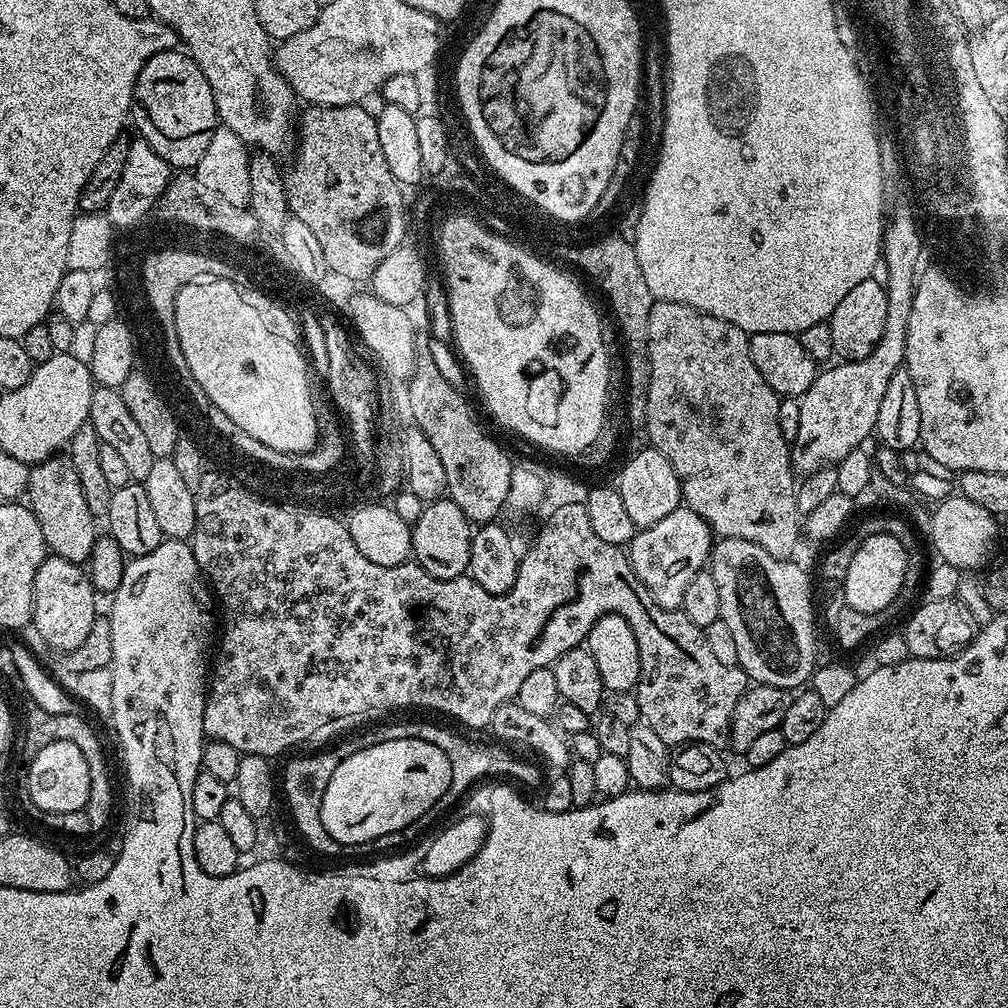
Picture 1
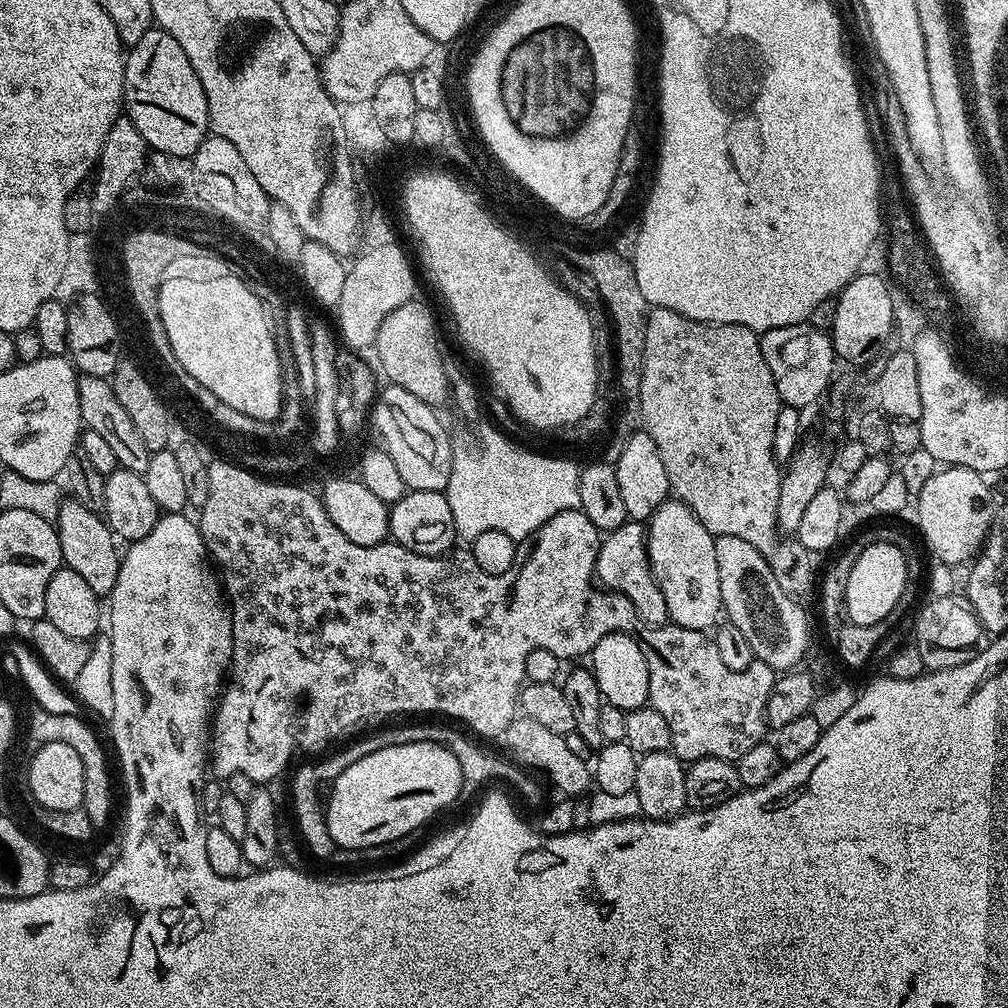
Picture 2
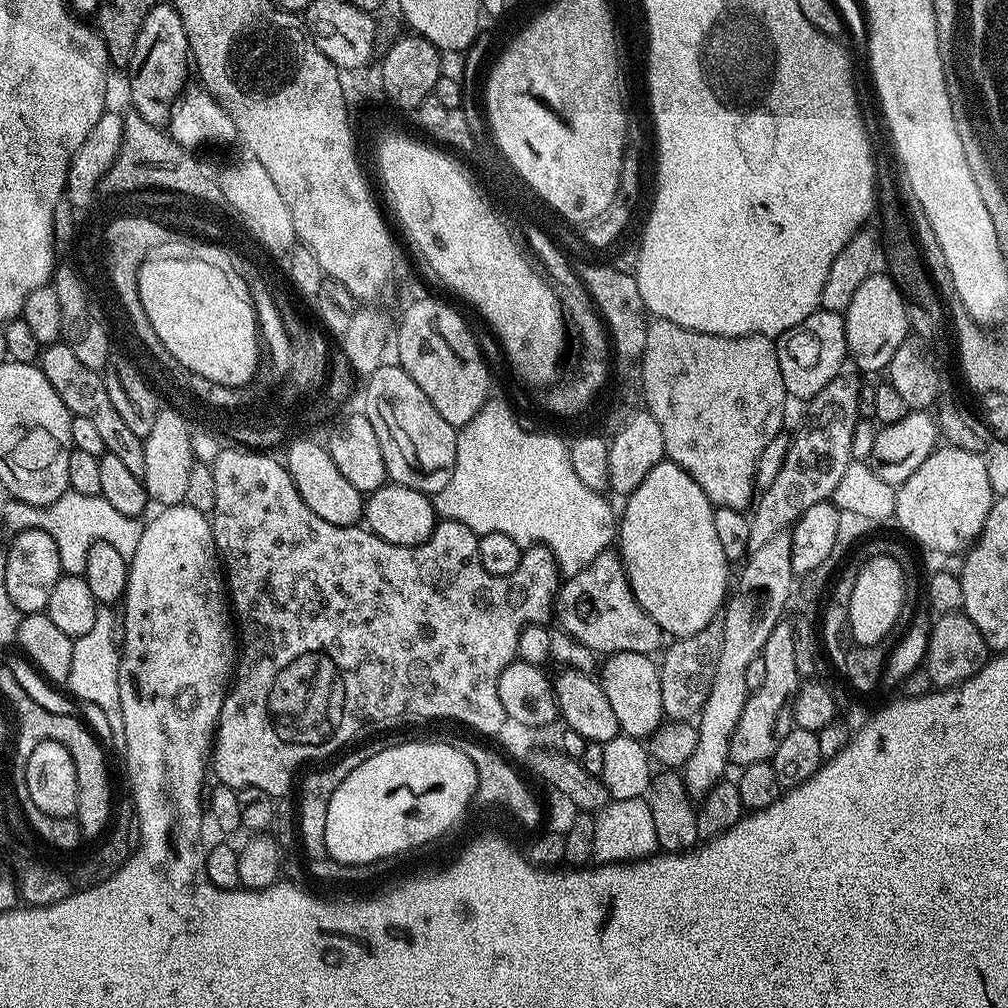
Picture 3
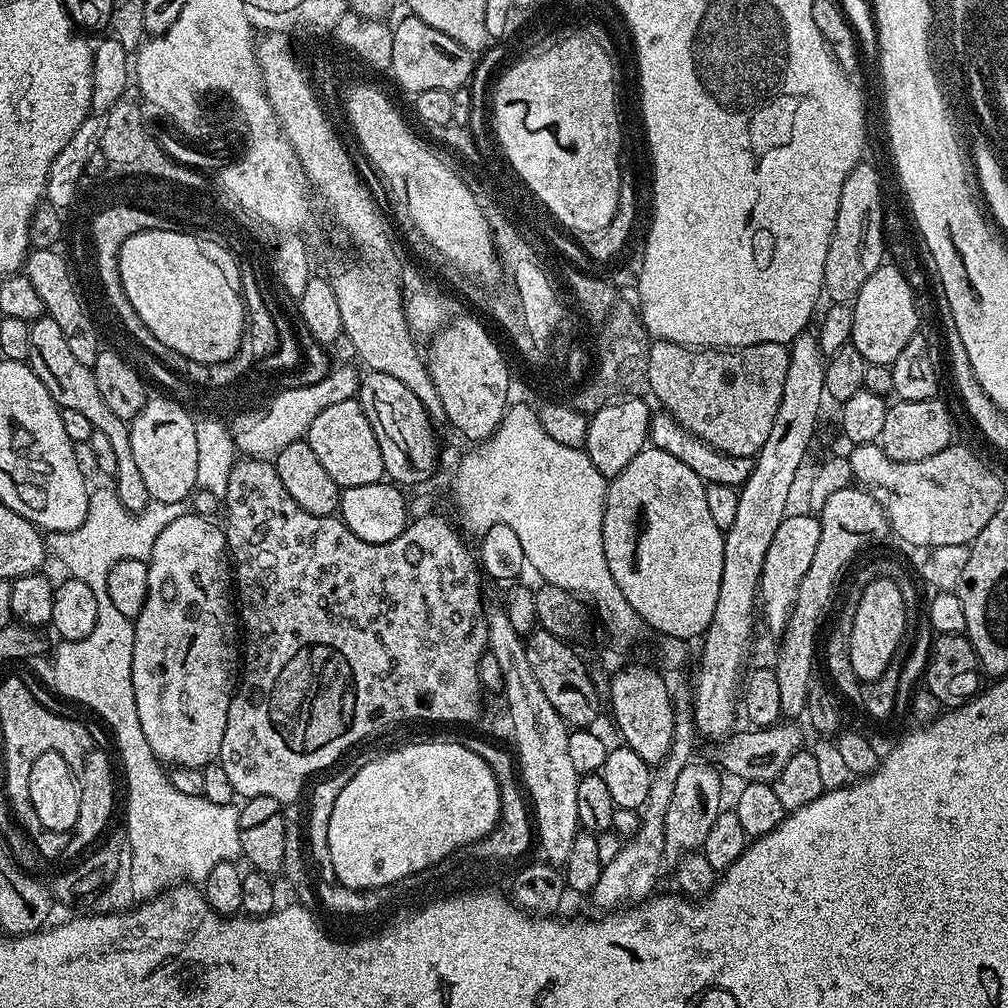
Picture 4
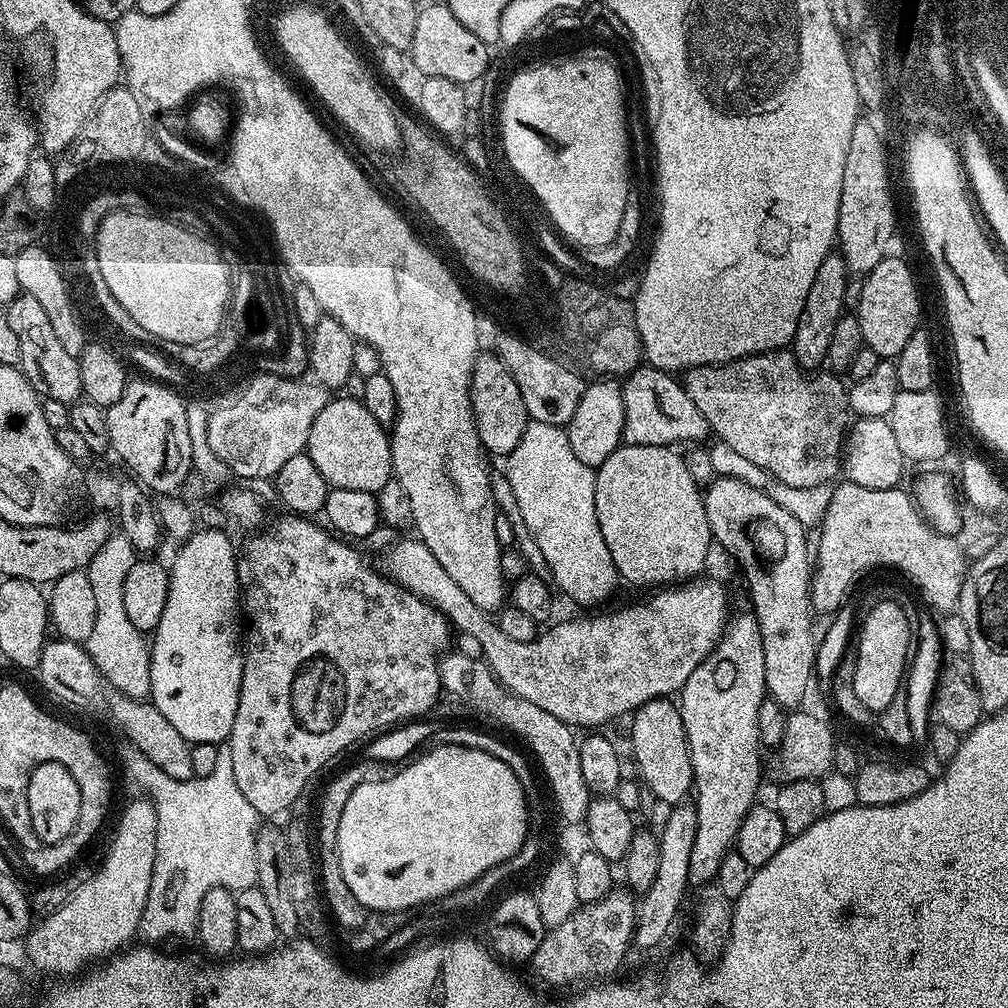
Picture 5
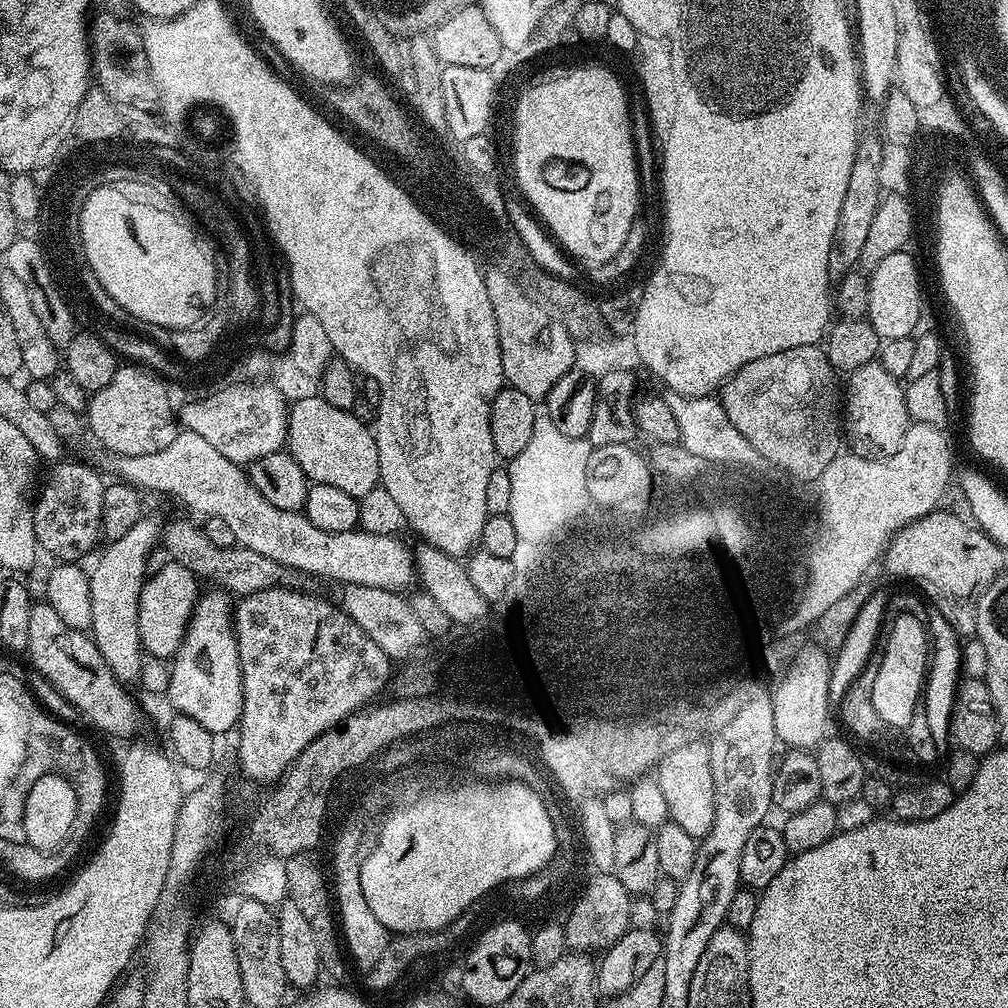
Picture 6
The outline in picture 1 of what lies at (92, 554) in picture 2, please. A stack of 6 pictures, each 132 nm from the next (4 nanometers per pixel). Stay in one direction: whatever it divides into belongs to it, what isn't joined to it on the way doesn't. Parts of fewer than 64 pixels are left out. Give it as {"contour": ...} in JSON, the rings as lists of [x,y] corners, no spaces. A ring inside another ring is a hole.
{"contour":[[[66,454],[48,456],[28,469],[26,503],[42,526],[42,538],[49,553],[83,565],[98,539],[94,518],[86,506],[86,494],[82,494],[82,482],[74,470],[72,460]]]}

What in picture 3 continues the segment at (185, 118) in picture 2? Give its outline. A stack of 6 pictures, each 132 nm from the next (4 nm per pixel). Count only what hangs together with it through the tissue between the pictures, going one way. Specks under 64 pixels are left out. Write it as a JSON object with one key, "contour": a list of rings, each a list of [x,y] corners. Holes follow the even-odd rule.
{"contour":[[[158,2],[154,10],[146,14],[146,22],[142,22],[142,30],[138,30],[138,42],[134,42],[134,58],[130,65],[132,77],[128,80],[131,107],[146,122],[163,125],[172,115],[173,105],[185,91],[188,70],[190,74],[186,26],[182,26],[182,18],[171,2]]]}

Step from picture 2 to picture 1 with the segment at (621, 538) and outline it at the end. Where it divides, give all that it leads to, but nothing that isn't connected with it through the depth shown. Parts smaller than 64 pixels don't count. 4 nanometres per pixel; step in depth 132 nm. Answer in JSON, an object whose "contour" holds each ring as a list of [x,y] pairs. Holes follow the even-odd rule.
{"contour":[[[681,506],[666,514],[662,522],[654,522],[652,528],[637,531],[626,551],[634,574],[648,587],[658,606],[676,608],[684,599],[688,583],[709,563],[713,543],[714,533],[708,523],[687,506]]]}

